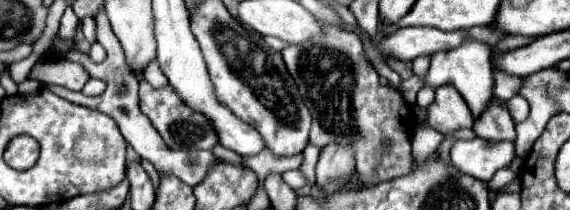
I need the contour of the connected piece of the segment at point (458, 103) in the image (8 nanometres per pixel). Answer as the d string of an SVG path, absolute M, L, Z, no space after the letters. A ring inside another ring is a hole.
M454 86L436 88L436 98L428 106L428 126L444 134L444 140L436 152L442 161L450 163L449 152L454 142L450 132L456 128L470 128L472 122L474 116Z

